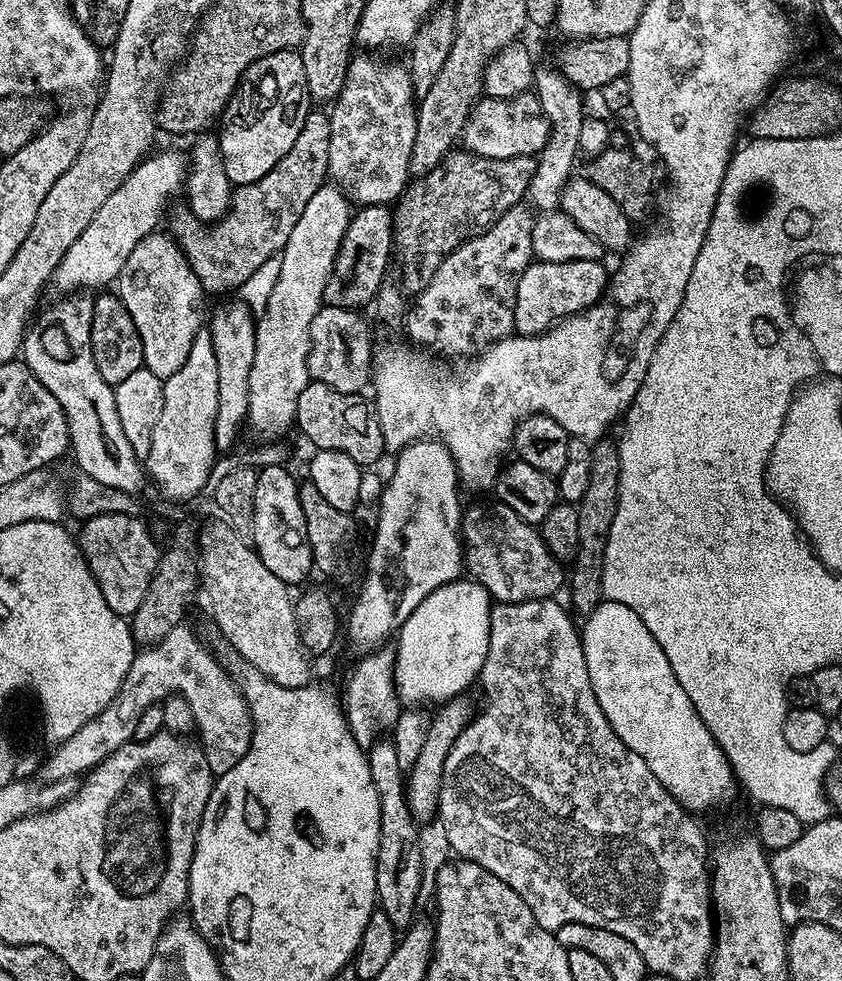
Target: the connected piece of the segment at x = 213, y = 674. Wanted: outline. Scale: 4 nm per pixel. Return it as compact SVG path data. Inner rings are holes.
M187 623L179 624L177 628L170 630L170 634L166 636L161 644L149 647L147 650L137 651L132 669L126 674L126 678L115 698L97 716L90 718L90 722L86 722L86 726L78 729L73 736L59 741L55 745L56 749L45 758L44 765L41 768L39 765L38 776L40 772L39 783L41 785L62 782L63 780L71 781L72 776L80 778L91 772L107 756L114 754L114 750L118 750L123 744L132 740L134 726L138 726L138 718L142 718L142 713L150 705L163 702L172 693L183 693L189 700L192 712L196 715L196 724L198 728L204 731L202 744L207 754L208 765L211 766L217 777L225 776L230 770L234 770L234 766L238 766L238 762L242 762L252 737L252 715L248 709L248 701L242 695L241 689L235 687L229 674L217 662L213 653L208 653L196 641L195 634L188 627Z

